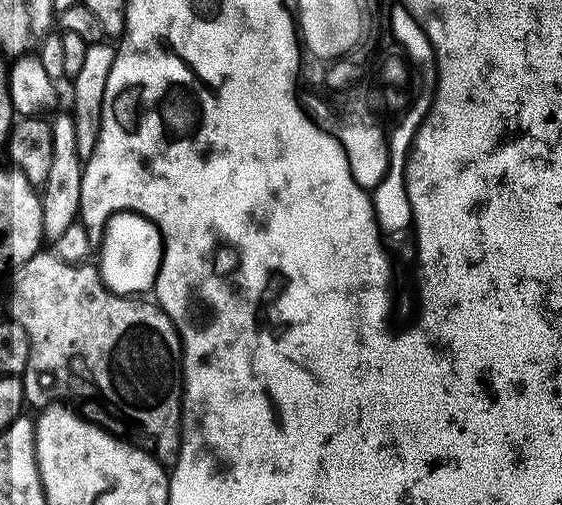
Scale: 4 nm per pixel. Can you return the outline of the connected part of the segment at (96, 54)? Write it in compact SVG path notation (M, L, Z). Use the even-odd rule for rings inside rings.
M101 42L89 44L86 59L82 62L82 70L71 81L72 109L70 115L74 122L74 138L80 156L52 156L52 166L48 181L42 186L42 230L44 239L55 242L66 234L71 224L77 223L80 214L80 199L82 198L82 161L90 158L94 146L98 142L100 133L100 119L104 109L104 95L106 94L106 78L110 78L110 68L114 66L116 48L111 43Z

